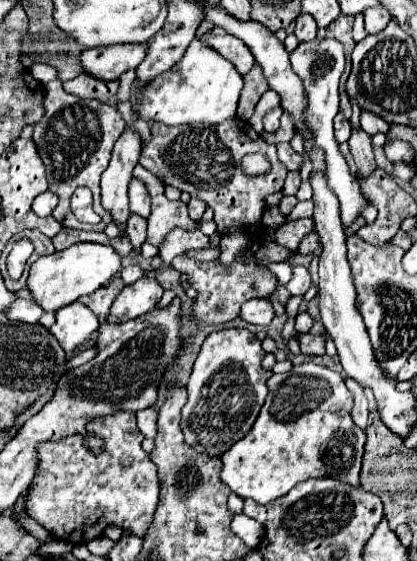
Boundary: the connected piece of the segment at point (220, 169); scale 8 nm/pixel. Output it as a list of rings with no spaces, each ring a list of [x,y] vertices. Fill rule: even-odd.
[[[229,118],[227,122],[221,124],[189,124],[189,126],[167,126],[163,122],[153,122],[151,124],[151,142],[143,144],[139,164],[149,168],[155,176],[159,176],[167,186],[175,186],[181,192],[189,192],[193,198],[199,198],[207,202],[207,206],[215,212],[215,224],[217,232],[223,234],[249,234],[255,238],[265,236],[263,228],[263,212],[265,212],[265,198],[277,190],[283,190],[283,182],[287,178],[287,168],[285,164],[279,162],[277,158],[277,148],[273,144],[267,144],[251,126],[249,122],[243,122],[239,118]],[[247,154],[265,154],[267,160],[271,162],[271,170],[267,174],[259,176],[249,176],[243,172],[243,156]]]

